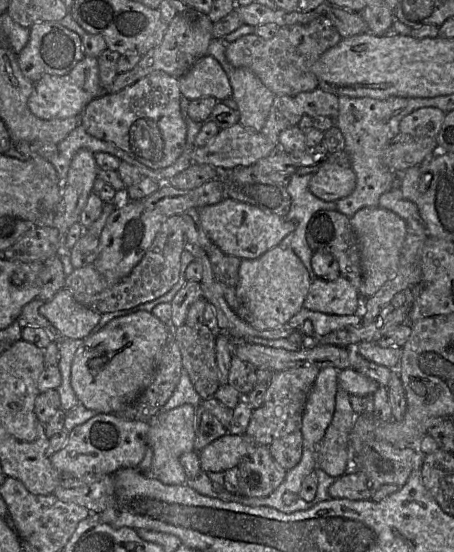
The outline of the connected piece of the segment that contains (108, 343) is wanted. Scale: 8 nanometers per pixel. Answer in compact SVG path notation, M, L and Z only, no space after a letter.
M151 312L112 319L100 331L89 335L77 349L71 366L71 385L87 409L116 413L133 402L152 382L162 351L173 329Z

